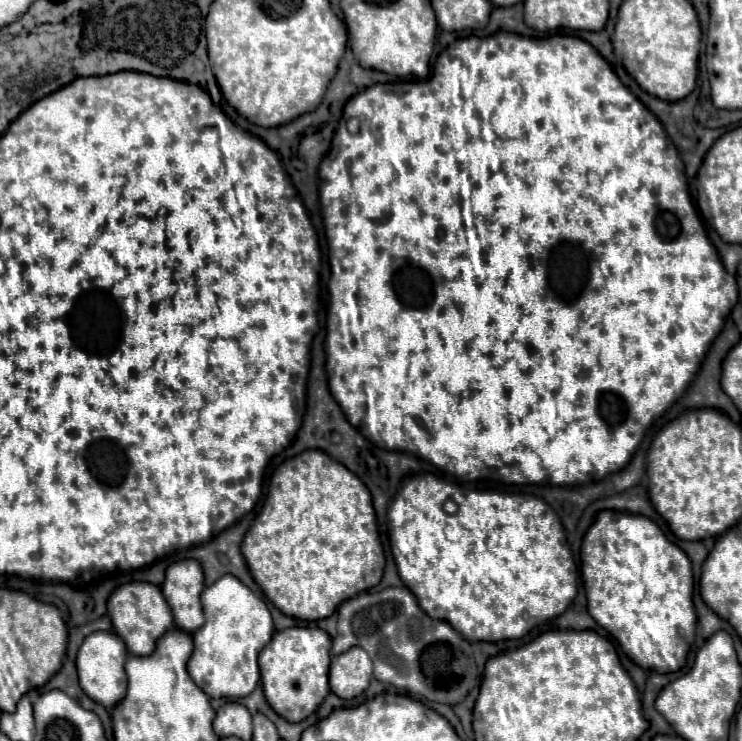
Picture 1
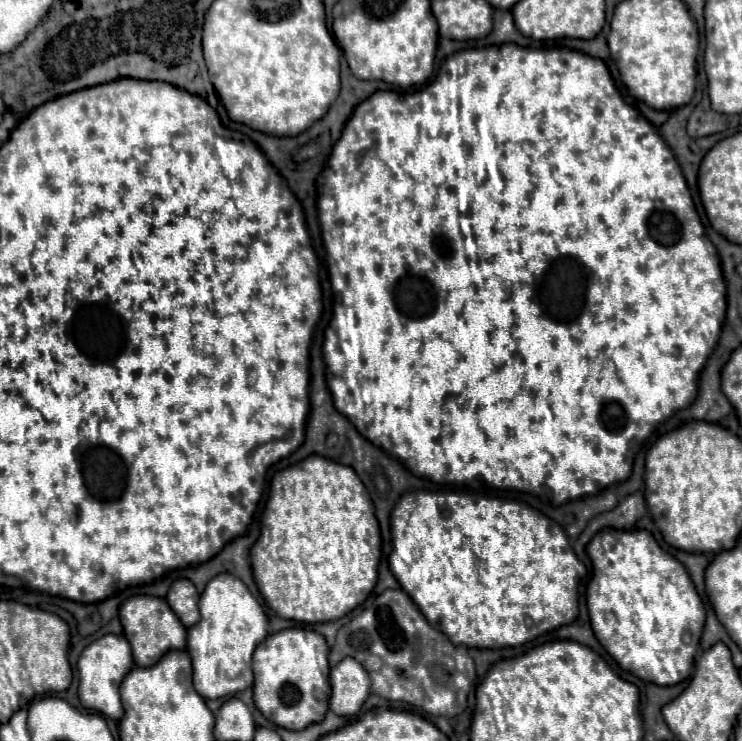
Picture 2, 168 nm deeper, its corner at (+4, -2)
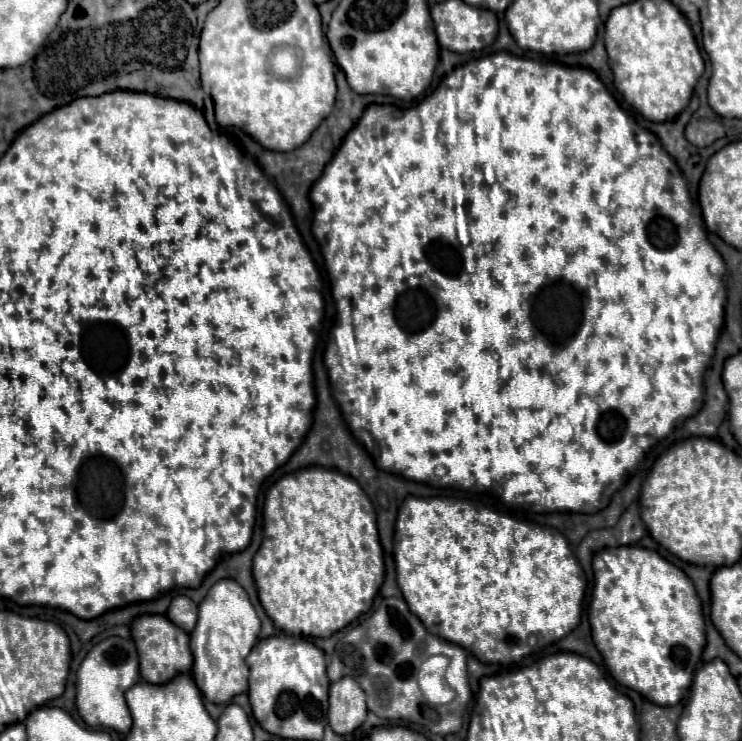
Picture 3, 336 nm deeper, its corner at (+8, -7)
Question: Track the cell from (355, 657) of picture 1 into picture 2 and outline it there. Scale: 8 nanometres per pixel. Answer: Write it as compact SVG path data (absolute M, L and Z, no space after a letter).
M344 659L338 663L330 671L330 683L330 709L340 717L356 715L370 695L370 677L356 659Z

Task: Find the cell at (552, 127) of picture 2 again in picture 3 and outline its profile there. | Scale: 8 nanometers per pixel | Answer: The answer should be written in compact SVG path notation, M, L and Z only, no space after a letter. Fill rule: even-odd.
M498 52L498 54L490 54L490 56L482 56L482 58L478 58L478 60L472 60L472 62L468 62L468 64L462 64L462 66L456 66L456 68L454 68L454 70L452 70L452 72L450 72L450 74L446 74L446 76L444 76L444 78L442 78L442 82L440 82L440 84L439 84L439 86L438 86L438 87L437 87L437 88L436 88L436 90L434 90L434 91L433 91L433 92L432 92L432 93L430 93L430 94L428 94L428 95L426 95L426 96L424 96L424 97L423 97L423 98L421 98L421 99L420 99L420 101L419 101L419 102L418 102L418 104L417 104L417 105L416 105L416 106L414 106L414 107L411 107L411 108L398 108L398 106L394 106L394 104L370 104L370 106L368 106L368 108L366 108L366 110L364 110L364 114L362 114L362 118L360 118L360 120L358 120L358 124L356 124L356 126L354 126L354 128L352 128L352 130L350 130L350 132L348 132L348 134L346 134L346 138L344 138L344 140L342 140L342 144L340 144L340 148L338 148L338 152L336 152L336 156L334 156L334 158L332 158L332 160L330 160L330 164L328 164L328 166L326 166L326 168L324 168L324 174L322 174L322 176L320 176L320 180L318 180L318 182L316 182L316 184L314 184L314 186L312 186L312 202L314 202L314 206L316 206L316 209L315 209L315 211L314 211L314 218L313 218L313 225L312 225L312 230L313 230L313 233L314 233L314 235L315 235L315 237L316 237L316 240L317 240L317 241L318 241L318 244L320 244L320 248L322 248L322 254L324 254L324 260L326 260L326 268L328 268L328 272L330 272L330 274L328 274L328 278L330 278L330 284L332 284L332 296L334 296L334 300L336 300L336 310L337 310L337 324L336 324L336 327L334 327L334 328L333 328L333 330L332 330L332 335L331 335L331 340L330 340L330 341L329 341L329 343L328 343L328 345L327 345L327 348L326 348L326 350L325 350L325 355L324 355L324 361L325 361L325 365L326 365L326 368L328 368L328 376L330 376L330 384L332 384L332 392L334 392L334 400L336 400L336 402L338 402L338 406L340 406L340 410L342 410L342 416L344 416L344 420L346 420L346 424L348 424L348 426L350 426L350 430L352 430L352 434L354 434L354 438L356 438L356 440L358 440L358 442L360 442L360 444L364 444L364 448L366 448L366 450L368 450L368 454L370 454L370 456L372 456L372 458L374 458L374 462L376 462L376 466L378 466L378 468L382 468L382 470L386 470L386 472L392 472L392 474L398 474L398 476L404 476L404 478L410 478L410 480L416 480L416 482L426 482L426 484L440 484L440 486L452 486L452 484L458 484L458 486L462 486L462 488L472 488L472 486L474 486L474 484L476 484L476 486L482 486L482 488L494 488L494 490L496 490L496 492L498 492L498 494L500 494L500 496L502 496L502 500L504 500L504 502L508 502L508 504L512 504L512 507L521 507L521 508L526 508L526 509L525 509L525 510L531 510L531 509L532 509L532 513L544 513L544 512L562 512L562 510L568 510L568 512L582 512L582 514L594 514L594 512L598 512L598 510L602 510L602 508L606 508L606 506L608 506L608 502L610 502L610 496L612 496L612 494L614 494L614 492L616 492L616 490L618 490L618 486L620 486L620 480L622 480L622 478L624 478L624 476L626 476L626 472L630 472L630 470L632 470L632 468L636 468L636 464L638 464L638 462L640 462L640 460L642 460L642 458L644 458L644 454L646 454L646 452L648 452L648 450L650 450L650 446L652 446L652 444L656 444L656 442L658 442L658 440L662 440L662 438L664 438L664 436L666 436L666 434L668 434L668 432L670 432L670 430L672 430L672 428L674 428L674 424L676 424L676 422L678 422L678 420L684 420L684 418L690 418L690 416L692 416L692 414L696 414L696 412L698 412L698 410L700 410L700 406L702 406L702 378L704 378L704 370L706 370L706 366L708 366L708 362L710 362L710 358L712 358L712 354L714 354L714 351L715 351L715 346L716 346L716 341L717 341L717 340L718 340L718 338L719 338L719 335L720 335L720 332L721 332L721 330L722 330L722 328L723 328L723 326L722 326L722 325L723 325L723 323L724 323L724 306L725 306L725 302L726 302L726 287L725 287L725 284L722 284L722 274L724 274L724 260L722 260L722 256L720 256L720 254L718 254L718 250L716 250L716 248L714 248L714 246L712 246L712 244L710 244L710 240L708 240L708 238L706 238L706 230L702 230L702 228L690 228L690 226L688 226L688 222L690 222L690 214L692 214L692 202L690 202L690 194L688 194L688 188L686 188L686 180L684 180L684 176L682 176L682 172L680 172L680 168L678 168L678 166L676 166L676 162L674 162L674 160L672 160L672 158L670 158L670 156L668 156L668 152L666 152L666 150L664 150L664 148L662 148L662 144L660 144L660 140L658 140L658 138L656 138L656 136L654 136L654 134L652 134L652 132L648 132L648 130L644 130L644 128L640 128L640 126L638 126L638 124L636 124L636 122L634 122L634 120L632 120L632 118L630 118L630 116L628 116L628 114L626 114L626 112L624 112L624 110L622 110L622 108L620 108L620 106L618 106L618 102L616 102L616 100L614 100L614 98L612 98L612 94L610 94L610 92L608 92L608 88L606 88L606 86L604 86L604 82L602 82L602 80L600 80L600 78L598 78L598 74L596 74L596 72L594 72L594 70L592 70L592 68L582 68L582 66L560 66L560 64L552 64L552 62L538 62L538 60L528 60L528 58L518 58L518 56L514 56L514 54L508 54L508 52ZM458 242L459 242L459 245L460 245L460 253L461 253L461 257L462 257L462 261L463 261L463 268L462 268L462 264L458 264L458 266L454 266L454 252L456 252L456 250L458 250Z

